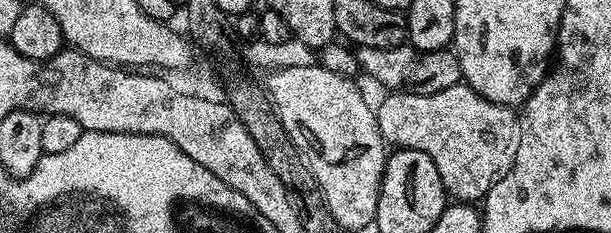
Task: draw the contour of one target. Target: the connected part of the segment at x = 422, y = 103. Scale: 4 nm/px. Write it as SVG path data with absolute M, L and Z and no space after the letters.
M458 85L451 89L443 89L443 93L418 95L401 89L389 93L381 104L376 104L377 124L386 144L397 149L413 147L417 151L427 153L431 161L435 161L435 169L439 169L439 177L445 186L446 196L457 201L481 201L489 194L497 182L511 169L515 161L515 153L521 140L521 124L519 115L512 107L504 107L498 103L479 97L470 87Z

